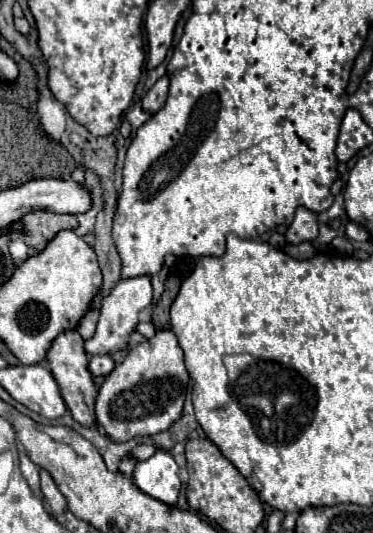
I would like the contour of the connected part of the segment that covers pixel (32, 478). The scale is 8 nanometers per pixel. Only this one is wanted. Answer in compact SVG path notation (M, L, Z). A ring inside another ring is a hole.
M23 449L19 451L19 465L21 465L21 473L25 475L29 487L33 489L33 493L41 497L41 491L39 491L39 467L25 455Z

